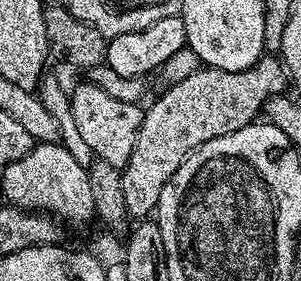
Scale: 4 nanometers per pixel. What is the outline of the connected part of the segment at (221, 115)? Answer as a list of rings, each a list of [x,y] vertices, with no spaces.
[[[264,55],[240,71],[197,67],[186,79],[167,86],[165,93],[144,109],[134,151],[120,175],[129,218],[147,218],[155,210],[162,187],[166,187],[174,171],[199,145],[253,124],[268,98],[285,92],[284,85],[283,64],[275,56]]]

